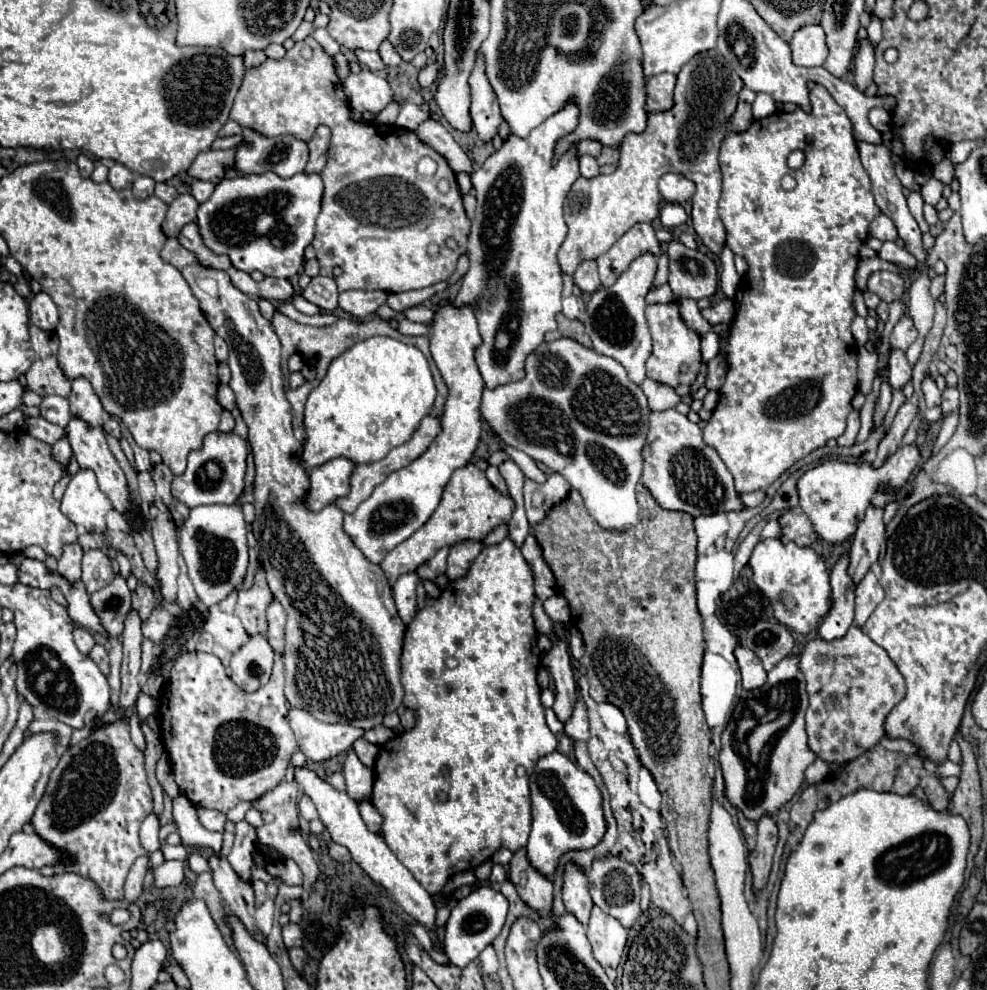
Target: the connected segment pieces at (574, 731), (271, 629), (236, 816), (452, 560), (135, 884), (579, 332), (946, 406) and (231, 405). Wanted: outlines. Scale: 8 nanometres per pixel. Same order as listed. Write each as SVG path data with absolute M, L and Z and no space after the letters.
M578 698L574 702L574 710L572 710L572 716L564 724L564 732L572 740L584 740L586 742L590 738L590 732L588 732L588 716L586 716L586 706L584 706L584 700L582 698Z
M274 600L268 610L266 610L266 620L268 620L268 638L284 640L284 624L286 624L286 612L280 606L278 600Z
M242 801L238 803L234 808L230 809L226 813L227 821L232 821L234 823L243 820L248 810L253 808L253 804L248 801Z
M464 540L464 542L450 546L446 576L450 580L464 576L468 566L472 564L472 560L482 552L482 548L484 548L484 542L478 542L478 540Z
M140 856L132 866L130 876L126 878L124 890L126 890L128 902L136 902L136 898L142 894L142 880L144 880L144 874L146 874L146 864L148 864L148 856Z
M558 314L558 316L556 316L556 322L558 322L558 330L556 330L556 336L558 336L558 338L560 338L560 336L568 336L568 338L574 338L574 340L578 340L580 344L592 348L592 340L590 340L590 336L586 334L582 322L570 320L570 318L566 318L564 314Z
M948 386L942 392L942 416L948 416L956 408L958 408L958 388Z
M220 386L218 388L218 402L220 402L220 406L224 408L224 410L234 410L236 408L236 398L234 398L234 392L228 388L228 386Z

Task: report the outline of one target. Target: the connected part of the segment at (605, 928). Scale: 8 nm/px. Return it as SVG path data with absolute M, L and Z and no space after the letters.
M598 906L592 908L592 916L588 922L588 940L594 950L594 958L606 968L616 968L622 958L622 950L626 946L628 930L612 916L604 914Z

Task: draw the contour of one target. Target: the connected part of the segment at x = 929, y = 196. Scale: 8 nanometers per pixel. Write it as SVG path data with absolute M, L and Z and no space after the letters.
M930 178L922 187L921 187L921 196L923 201L926 204L931 204L932 206L936 205L936 202L942 198L942 184L934 178Z

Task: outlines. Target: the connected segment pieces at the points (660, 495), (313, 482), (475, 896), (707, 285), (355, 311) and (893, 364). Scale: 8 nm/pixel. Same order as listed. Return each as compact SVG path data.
M676 410L650 414L650 430L642 448L642 458L642 484L666 510L682 510L690 516L700 516L744 508L738 500L738 492L734 492L732 474L724 466L716 450L704 444L700 426L692 424L684 414Z
M336 458L322 466L312 468L310 470L310 488L304 498L308 510L318 512L324 506L332 504L336 498L346 496L350 490L348 478L350 478L352 470L354 470L354 464L346 458Z
M482 884L474 888L466 898L462 898L450 912L450 918L446 922L446 936L444 936L444 952L448 954L448 960L464 968L468 962L476 960L478 954L492 944L496 934L500 934L508 914L508 900L502 892L494 890L490 884Z
M680 240L668 244L670 278L668 284L676 298L700 300L718 290L718 270L710 256L686 248Z
M346 290L340 294L340 308L350 316L364 320L386 304L388 292L382 290Z
M892 350L888 358L888 384L892 388L902 388L912 376L912 366L906 360L904 350Z

